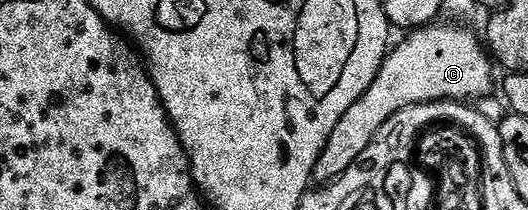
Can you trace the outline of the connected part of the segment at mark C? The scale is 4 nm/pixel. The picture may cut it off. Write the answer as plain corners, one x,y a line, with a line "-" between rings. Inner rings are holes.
430,25
408,32
405,43
392,48
386,54
383,65
371,81
367,93
343,113
339,125
331,129
323,153
313,170
313,179
318,184
332,183
344,173
352,163
360,160
363,149
371,145
378,129
388,125
403,109
420,103
440,103
442,101
480,101
492,96
494,64
483,46
468,31
465,25

